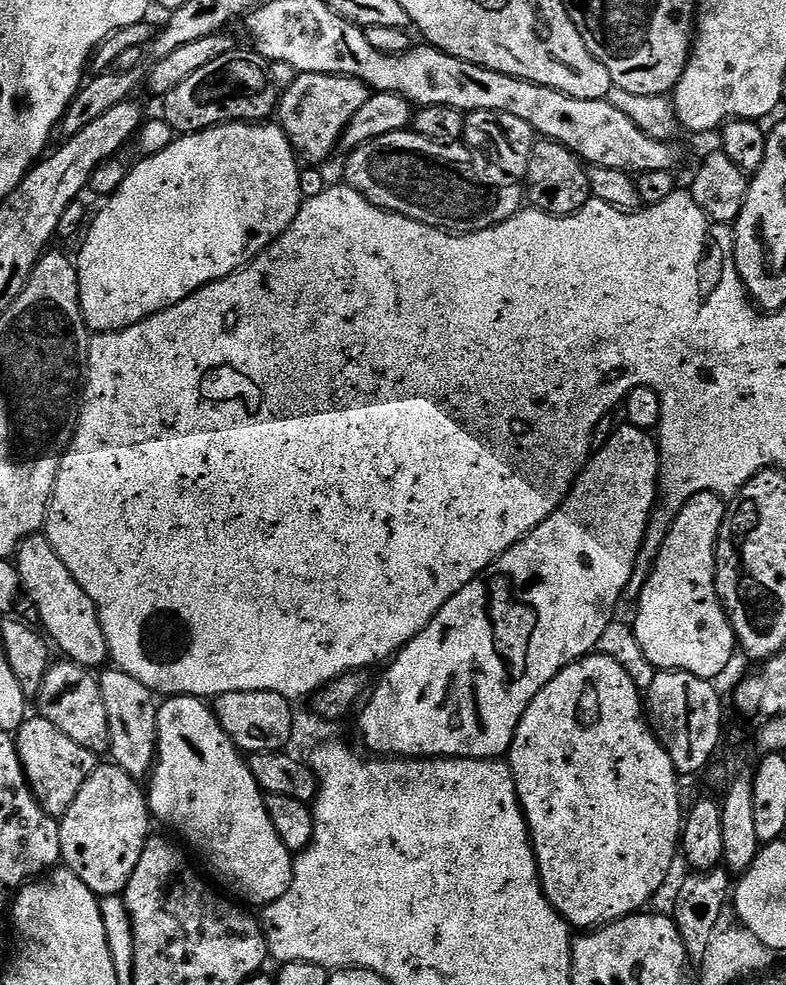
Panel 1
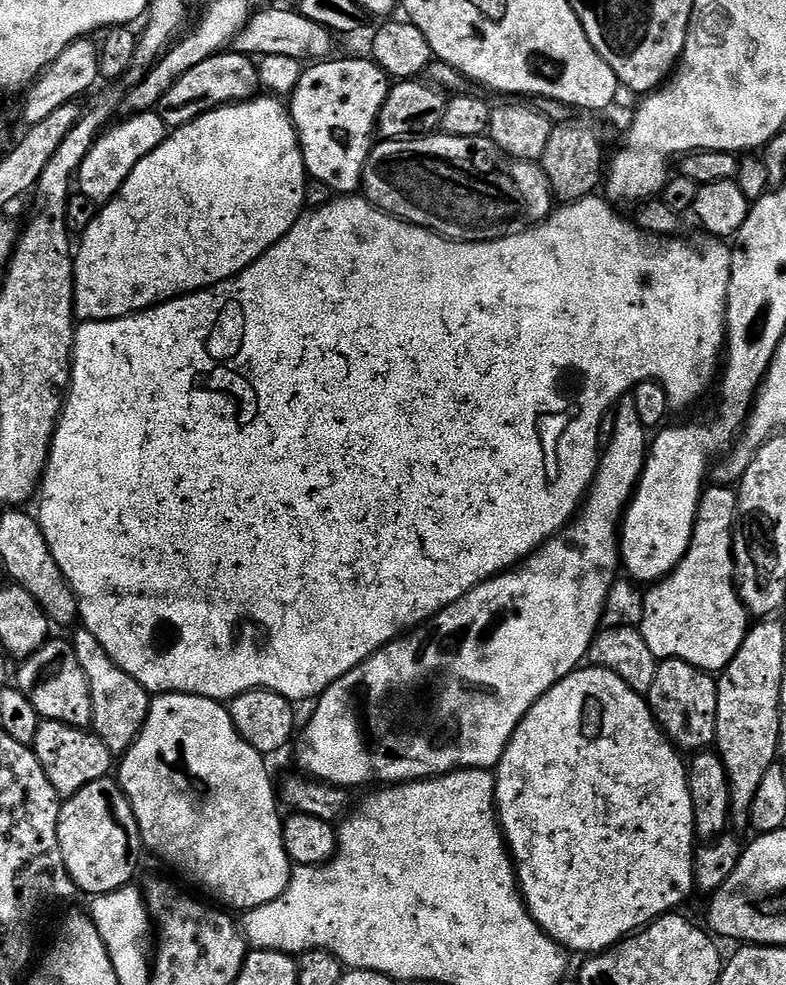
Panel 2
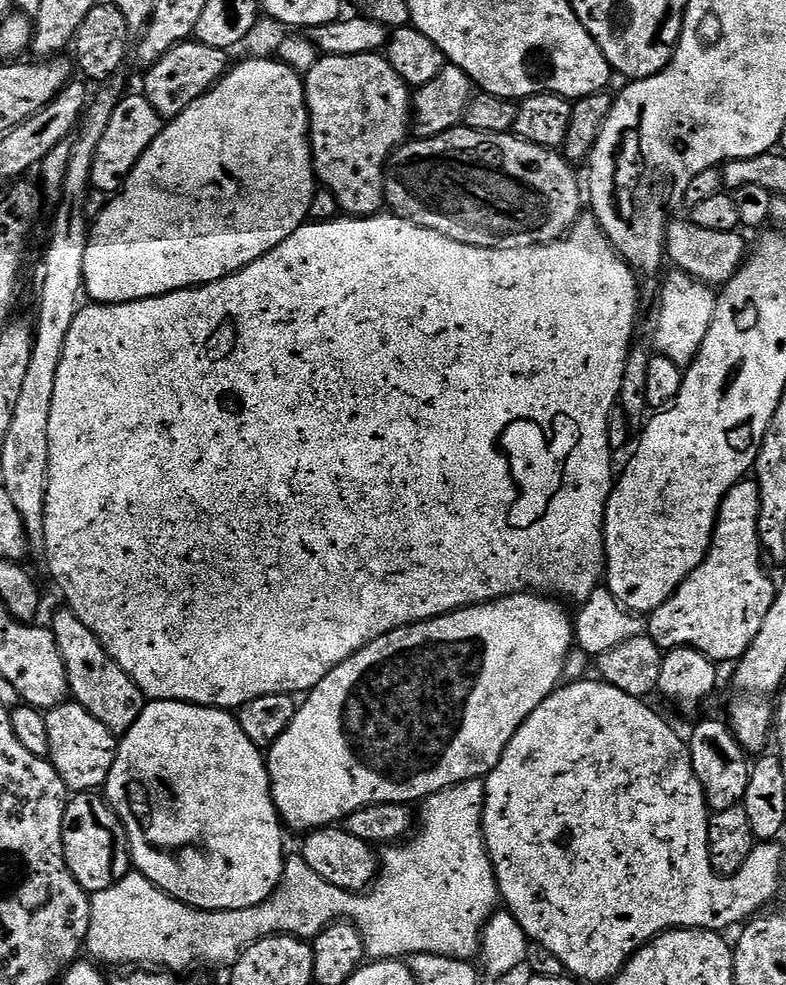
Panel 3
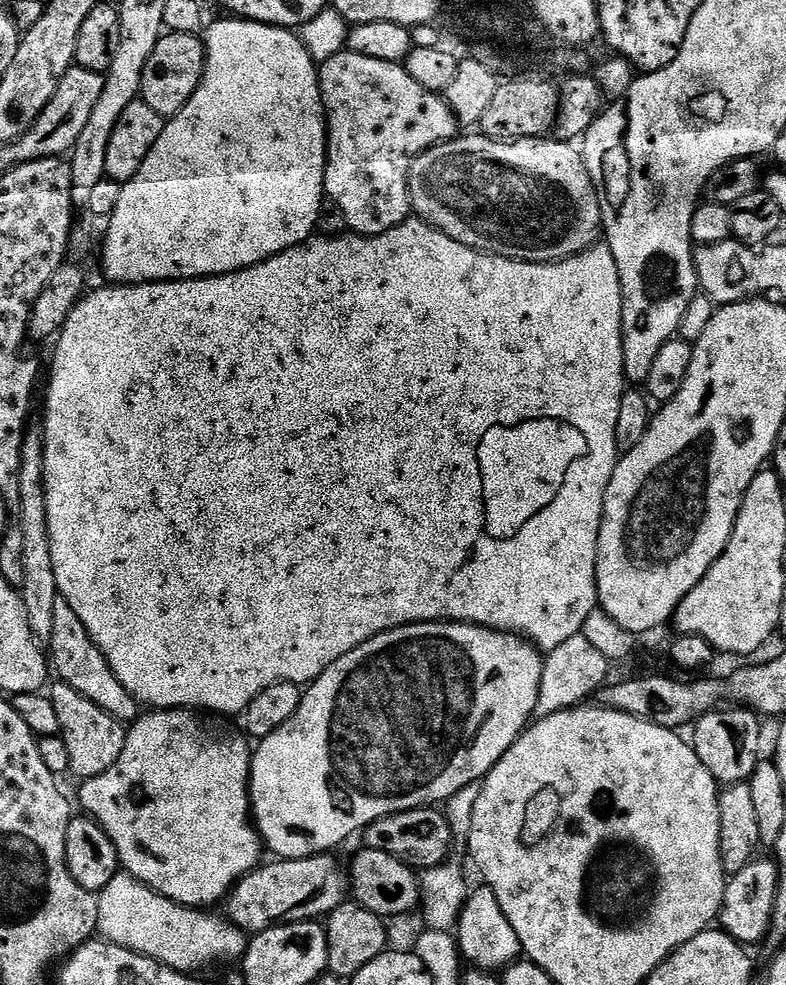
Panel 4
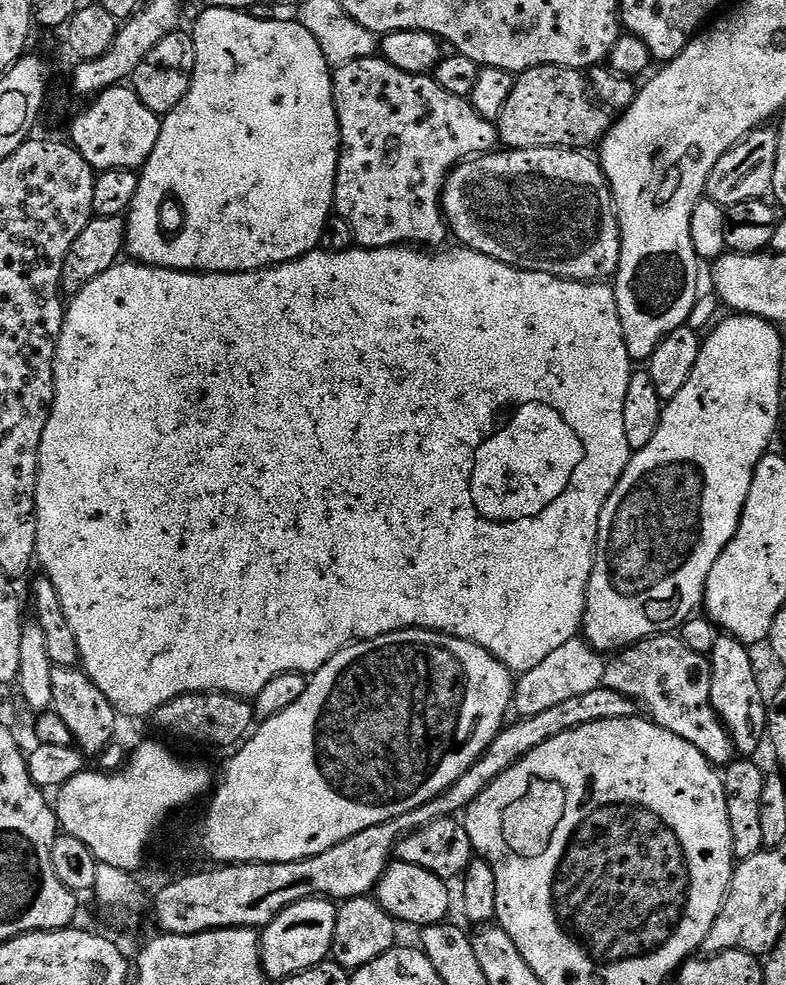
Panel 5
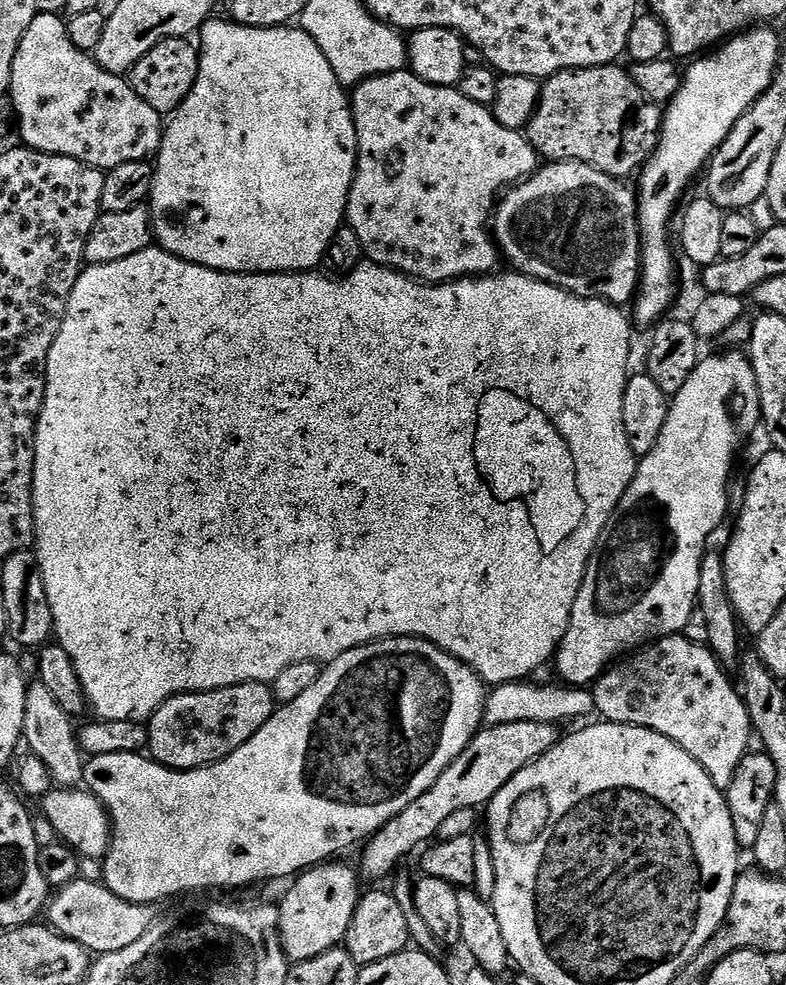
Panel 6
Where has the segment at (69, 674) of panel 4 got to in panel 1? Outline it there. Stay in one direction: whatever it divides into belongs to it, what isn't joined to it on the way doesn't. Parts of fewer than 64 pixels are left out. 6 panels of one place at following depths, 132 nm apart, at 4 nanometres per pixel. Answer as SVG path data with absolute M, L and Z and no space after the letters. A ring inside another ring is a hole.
M112 666L101 671L98 676L102 690L102 702L106 702L106 719L110 722L111 763L117 764L126 774L135 780L143 781L152 771L156 763L156 714L157 697L138 678L130 678L130 674Z

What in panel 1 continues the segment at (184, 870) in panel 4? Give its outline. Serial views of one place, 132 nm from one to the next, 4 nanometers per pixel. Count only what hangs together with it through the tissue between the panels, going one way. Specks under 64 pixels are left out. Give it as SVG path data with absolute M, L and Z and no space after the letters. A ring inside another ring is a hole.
M174 696L165 699L159 705L156 714L156 763L153 764L152 771L146 780L148 811L155 819L157 816L166 827L173 828L190 847L197 848L204 855L204 860L208 863L209 870L216 875L217 881L215 880L215 883L221 889L229 888L229 890L224 890L227 890L237 901L243 902L245 905L260 904L259 906L267 906L273 904L278 898L282 898L282 894L286 894L286 890L292 881L294 856L293 853L286 850L286 846L282 846L282 842L278 838L278 830L274 830L274 822L270 822L270 814L264 805L265 793L261 792L260 787L256 785L254 774L248 768L245 753L237 748L236 743L226 734L226 730L222 730L215 711L209 705L207 708L204 704L207 703L199 696Z

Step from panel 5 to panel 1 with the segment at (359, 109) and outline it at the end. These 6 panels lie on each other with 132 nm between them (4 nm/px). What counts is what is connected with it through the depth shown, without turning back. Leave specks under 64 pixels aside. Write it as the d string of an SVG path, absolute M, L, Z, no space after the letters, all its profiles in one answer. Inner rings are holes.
M302 72L279 97L278 123L288 135L297 157L309 165L320 166L323 160L331 158L332 151L337 151L346 126L367 102L369 95L370 89L353 76Z

